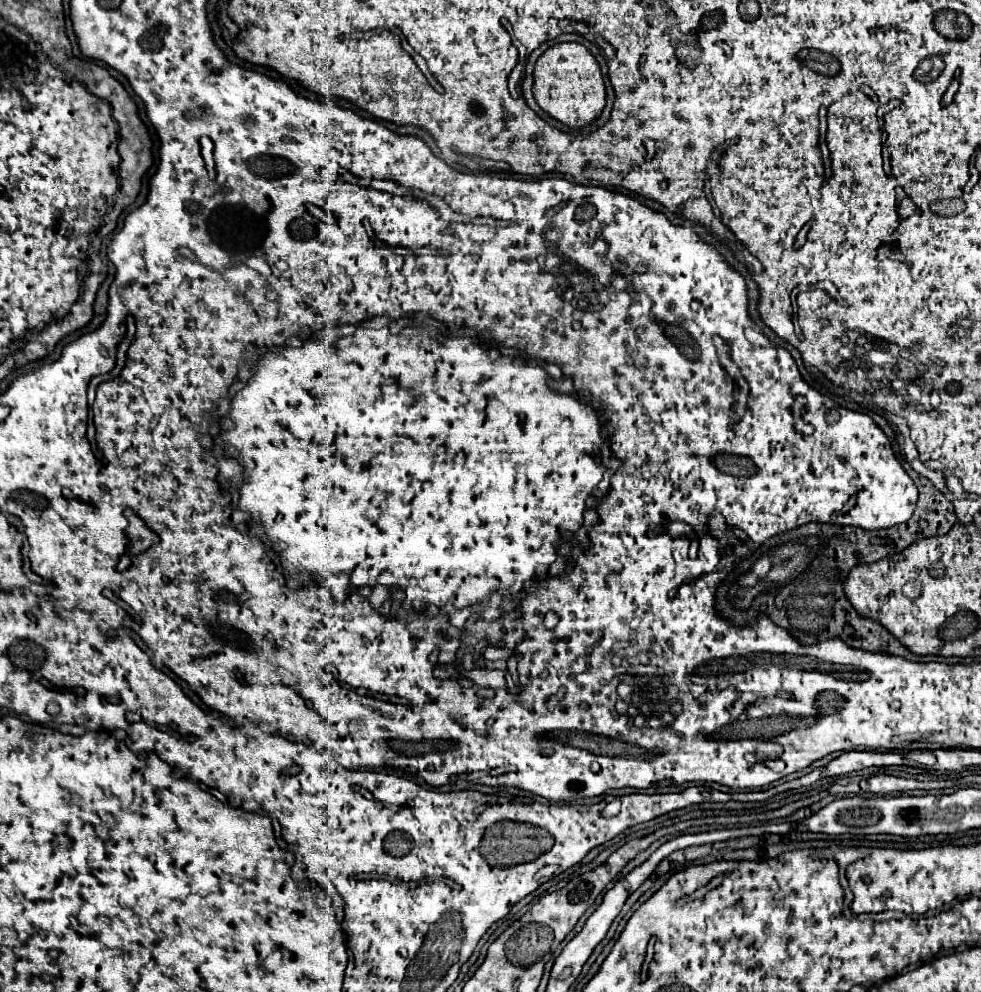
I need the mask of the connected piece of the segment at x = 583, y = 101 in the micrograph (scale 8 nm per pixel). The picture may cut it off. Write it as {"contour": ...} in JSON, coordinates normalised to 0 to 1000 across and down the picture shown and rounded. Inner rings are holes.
{"contour":[[[572,42],[558,48],[545,65],[543,79],[543,97],[547,105],[576,127],[594,129],[607,123],[617,109],[619,95],[613,69],[604,54],[590,42]]]}

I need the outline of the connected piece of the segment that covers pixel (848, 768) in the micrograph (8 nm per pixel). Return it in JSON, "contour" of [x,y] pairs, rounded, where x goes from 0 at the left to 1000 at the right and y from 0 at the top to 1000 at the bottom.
{"contour":[[[861,758],[855,764],[847,766],[841,772],[841,782],[855,782],[855,780],[865,780],[870,776],[878,776],[878,774],[886,774],[886,772],[914,772],[923,770],[920,760],[914,758]]]}

